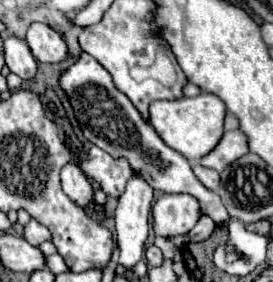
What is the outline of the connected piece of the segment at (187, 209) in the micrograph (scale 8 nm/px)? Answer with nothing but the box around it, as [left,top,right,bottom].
[153,194,199,236]

